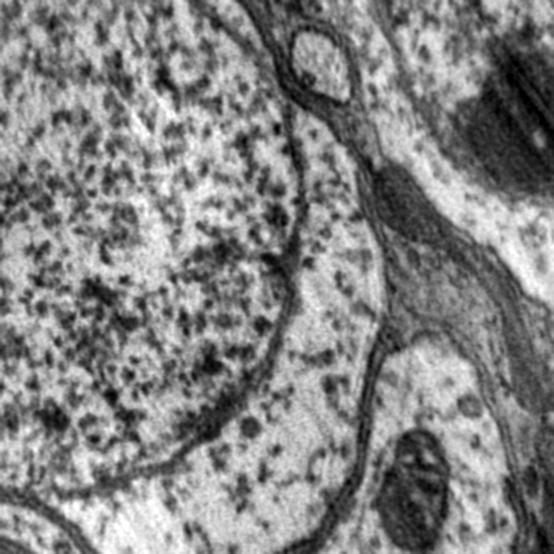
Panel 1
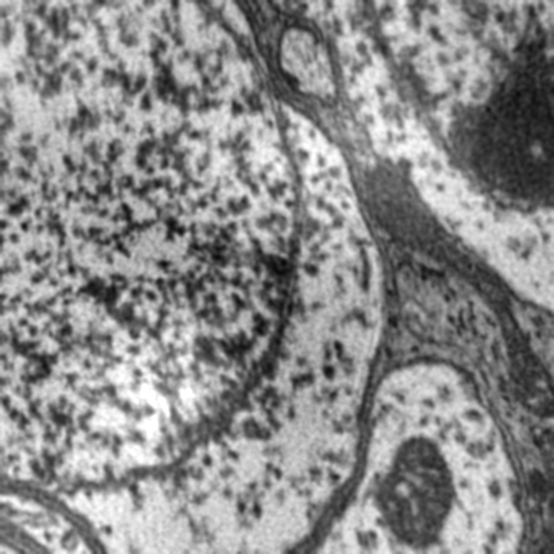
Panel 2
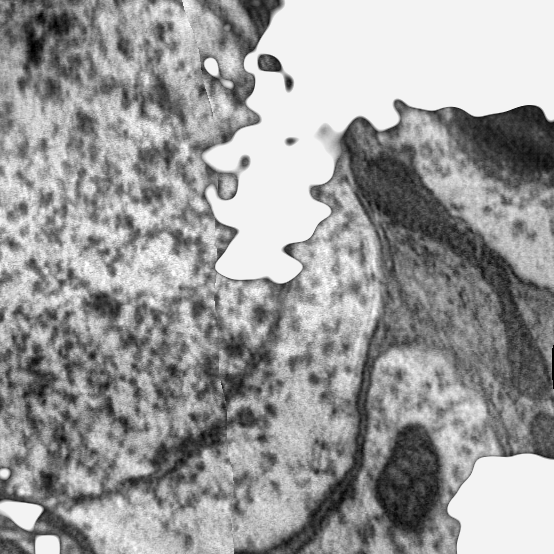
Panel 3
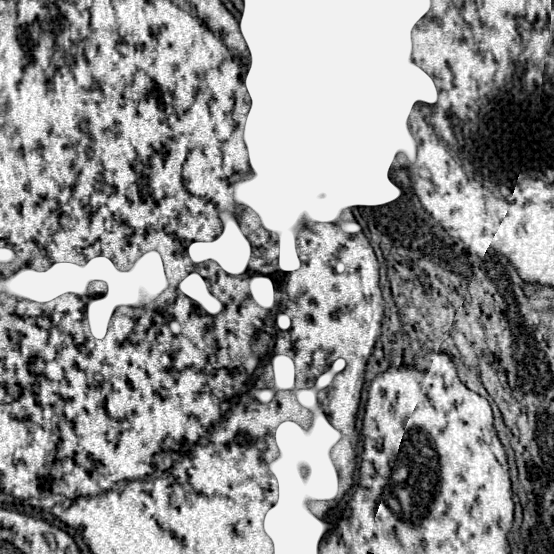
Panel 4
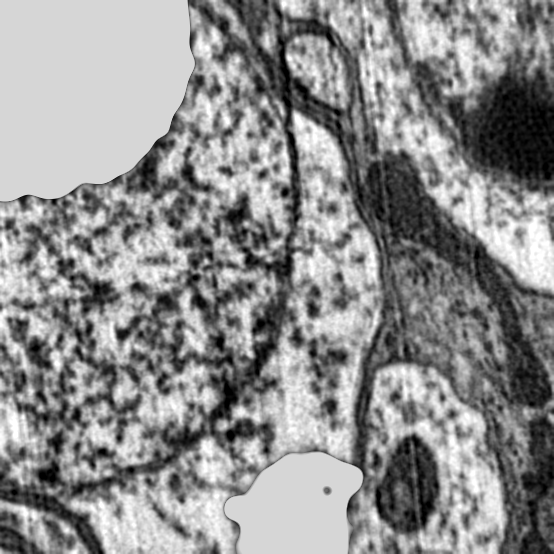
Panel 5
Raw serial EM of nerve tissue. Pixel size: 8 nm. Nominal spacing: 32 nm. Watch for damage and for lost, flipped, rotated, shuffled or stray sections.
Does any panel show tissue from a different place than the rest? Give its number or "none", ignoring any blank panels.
none

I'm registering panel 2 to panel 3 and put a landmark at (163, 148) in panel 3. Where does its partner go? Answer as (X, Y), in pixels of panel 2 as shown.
(163, 140)

